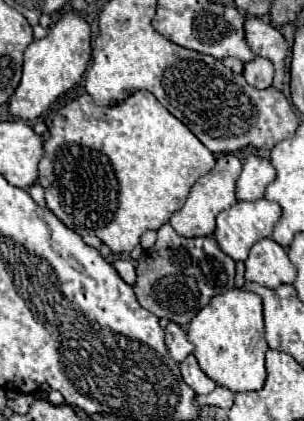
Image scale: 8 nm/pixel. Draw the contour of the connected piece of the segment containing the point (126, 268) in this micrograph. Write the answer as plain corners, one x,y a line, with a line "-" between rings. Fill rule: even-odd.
117,259
113,265
115,265
117,273
121,275
121,279
123,279
125,283
129,283
129,285
133,285
133,283
135,283
135,267
131,265
131,261

